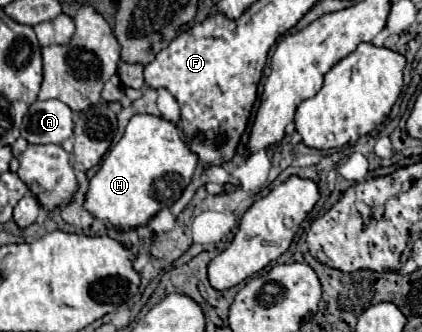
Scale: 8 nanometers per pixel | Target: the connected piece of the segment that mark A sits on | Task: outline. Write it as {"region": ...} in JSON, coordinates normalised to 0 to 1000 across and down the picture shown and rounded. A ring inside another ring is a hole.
{"region":[[[140,298],[83,304],[55,352],[50,413],[69,431],[149,431],[173,401],[173,334]]]}

